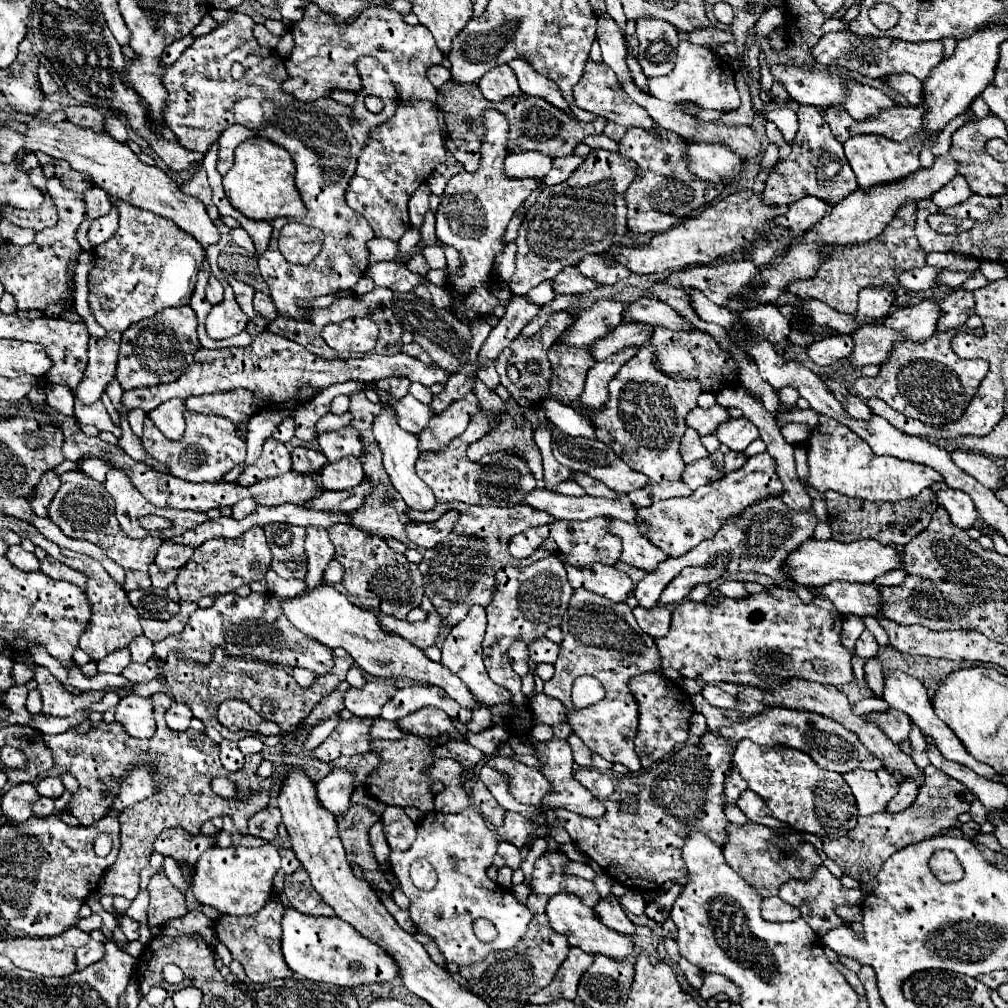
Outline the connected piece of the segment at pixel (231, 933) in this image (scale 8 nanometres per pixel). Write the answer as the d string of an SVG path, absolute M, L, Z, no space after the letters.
M269 898L263 910L259 910L253 916L221 916L215 920L215 934L219 942L223 942L233 960L241 962L245 968L245 974L255 984L265 984L275 978L289 978L293 972L285 964L285 958L281 954L281 918L285 914L285 906L279 902L279 898Z

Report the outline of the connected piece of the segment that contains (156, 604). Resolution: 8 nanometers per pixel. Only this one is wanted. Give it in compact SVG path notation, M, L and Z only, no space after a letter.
M153 586L143 590L133 590L127 594L127 598L141 618L169 620L179 612L179 606L167 596L167 592Z

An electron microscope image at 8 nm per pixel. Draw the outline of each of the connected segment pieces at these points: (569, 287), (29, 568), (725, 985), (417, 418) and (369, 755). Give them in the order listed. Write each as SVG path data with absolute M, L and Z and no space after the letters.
M577 266L563 268L561 274L553 280L553 286L557 288L557 294L585 294L601 288L599 282L583 276Z
M21 546L17 548L9 548L9 552L5 554L7 560L11 560L19 570L23 572L37 572L39 570L39 560L35 554L25 552Z
M705 974L703 986L699 990L701 998L709 1000L709 998L717 996L719 992L725 992L733 1004L739 1004L739 1000L741 1000L741 988L737 984L733 984L727 976L723 976L723 974Z
M377 392L379 394L379 400L385 402L385 404L391 404L395 410L397 410L397 418L399 418L399 426L411 434L419 434L423 428L429 426L431 422L431 416L433 416L433 410L419 402L417 398L413 398L411 394L407 394L405 398L401 400L391 400L385 392Z
M365 752L365 754L355 754L355 756L339 756L337 760L331 762L331 766L337 768L349 768L357 774L357 786L363 786L367 776L381 764L381 756L377 752Z

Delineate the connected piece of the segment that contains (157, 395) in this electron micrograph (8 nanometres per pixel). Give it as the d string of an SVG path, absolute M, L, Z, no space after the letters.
M261 332L253 344L249 346L233 346L233 348L199 348L195 352L195 360L189 366L189 370L175 382L159 384L153 388L137 388L123 394L123 404L131 408L143 408L145 412L157 408L159 404L171 400L171 398L189 398L189 396L201 396L211 392L231 392L237 388L245 388L253 394L259 408L279 408L287 402L293 402L299 398L301 388L313 388L323 390L337 382L347 380L361 380L361 382L377 382L383 378L409 378L411 382L419 382L423 386L433 384L445 384L449 380L449 372L437 364L423 364L421 360L409 356L409 354L393 354L393 356L379 356L379 354L367 354L361 358L349 358L349 360L323 360L319 356L313 356L307 348L295 344L293 340L287 340L285 336L277 336L273 332Z

